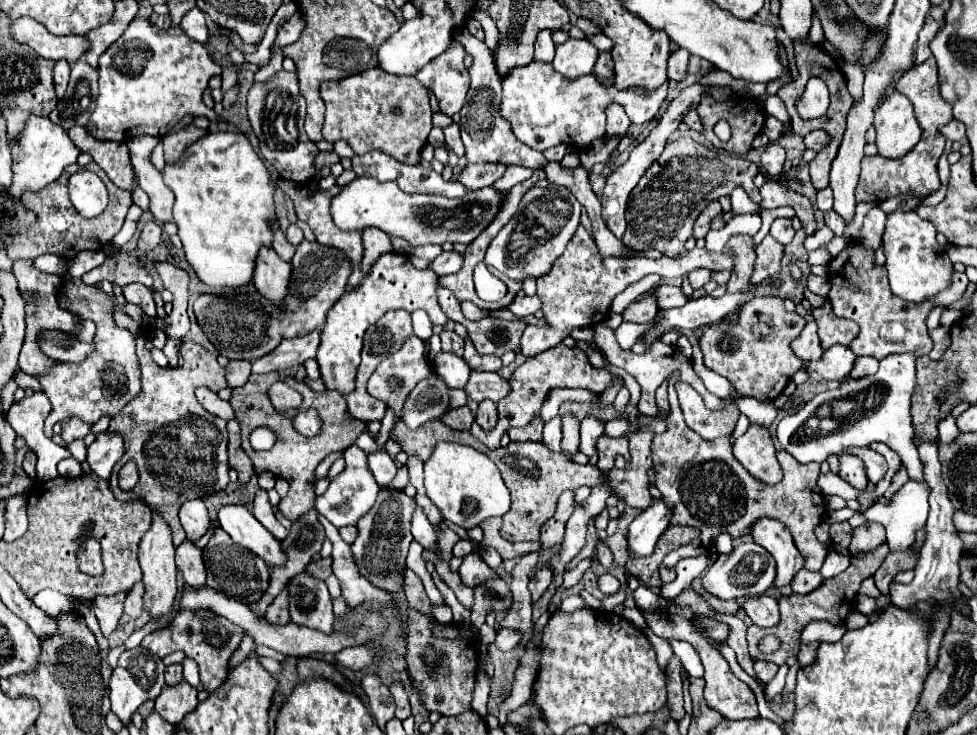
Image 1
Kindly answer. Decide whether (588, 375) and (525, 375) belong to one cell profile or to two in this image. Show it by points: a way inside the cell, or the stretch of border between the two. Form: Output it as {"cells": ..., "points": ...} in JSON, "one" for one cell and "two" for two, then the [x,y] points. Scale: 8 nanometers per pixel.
{"cells":"one","points":[[569,379]]}

